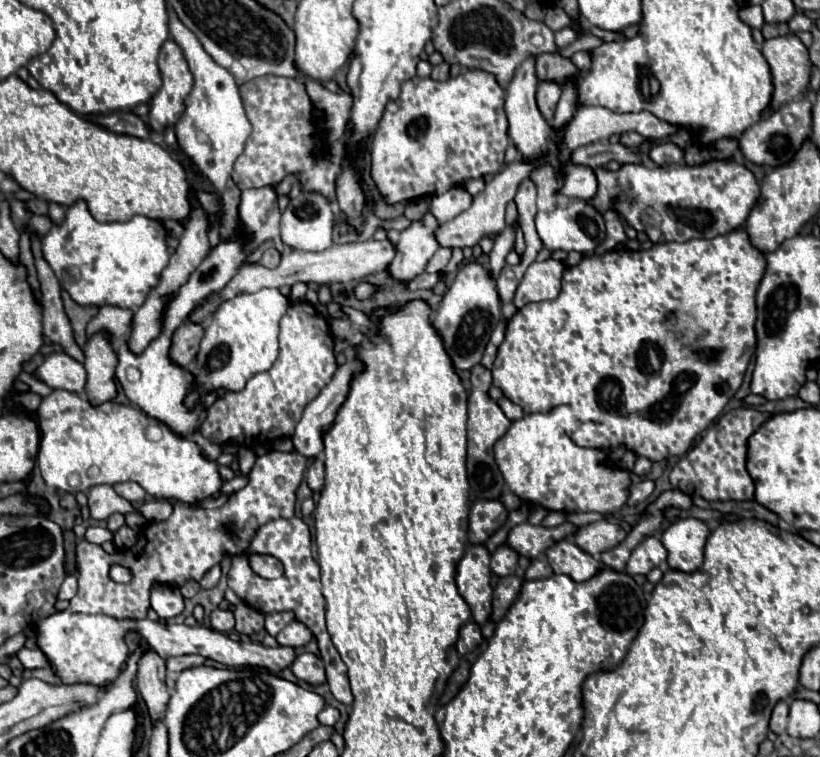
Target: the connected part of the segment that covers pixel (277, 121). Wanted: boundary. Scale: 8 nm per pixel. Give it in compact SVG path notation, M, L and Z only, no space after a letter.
M262 76L238 86L246 116L252 124L252 134L246 140L244 152L238 156L232 172L232 180L240 190L276 186L286 176L296 174L302 192L318 192L326 196L330 204L336 202L336 178L342 172L340 164L330 162L326 156L316 156L318 132L312 124L312 100L306 88L298 80L280 76Z

